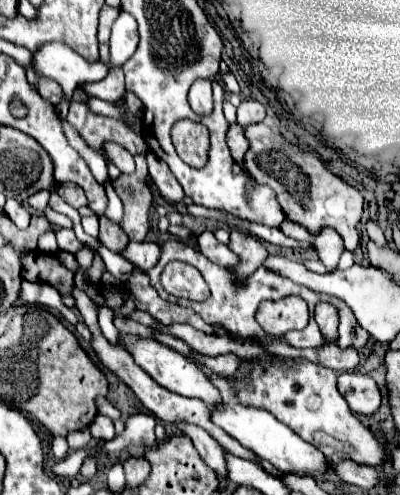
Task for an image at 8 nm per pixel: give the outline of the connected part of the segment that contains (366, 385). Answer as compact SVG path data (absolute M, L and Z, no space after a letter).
M340 373L338 377L340 395L348 401L350 409L358 415L372 415L378 411L382 395L376 381L370 375L362 373Z

